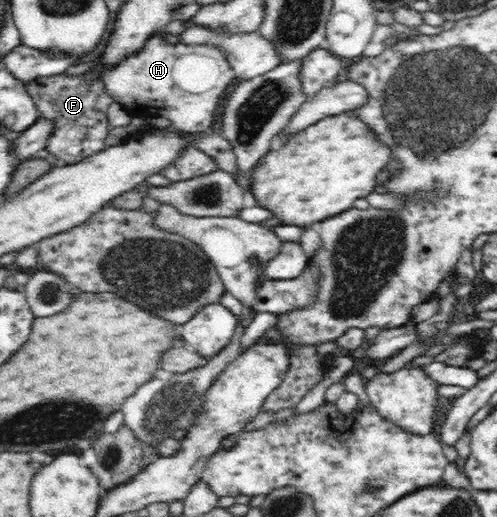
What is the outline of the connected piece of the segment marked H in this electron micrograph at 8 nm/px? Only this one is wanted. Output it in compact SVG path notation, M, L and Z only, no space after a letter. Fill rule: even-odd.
M175 18L166 28L156 32L148 40L148 46L106 72L104 87L118 104L126 106L132 117L138 116L138 112L145 118L162 116L179 130L203 132L212 125L224 90L237 76L219 48L209 44L167 43L164 34L179 36L182 26L182 21Z

